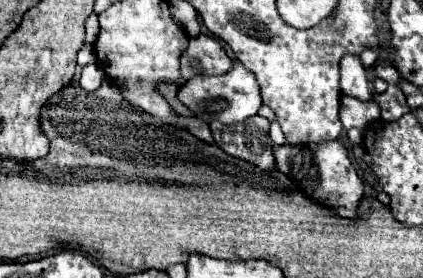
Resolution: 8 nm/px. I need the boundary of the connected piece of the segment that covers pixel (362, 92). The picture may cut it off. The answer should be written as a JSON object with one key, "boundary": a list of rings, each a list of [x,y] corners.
{"boundary":[[[344,55],[340,63],[340,91],[360,101],[370,101],[370,83],[358,55]]]}

